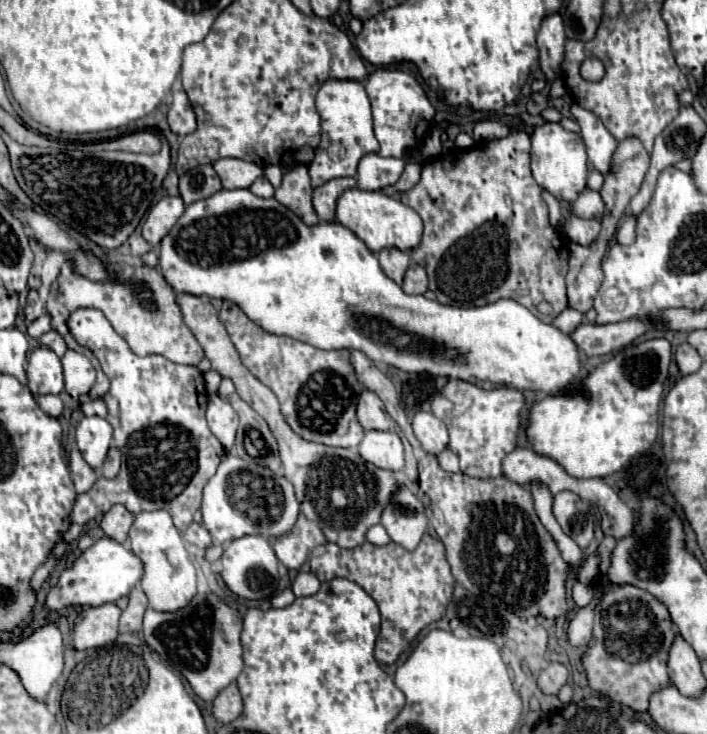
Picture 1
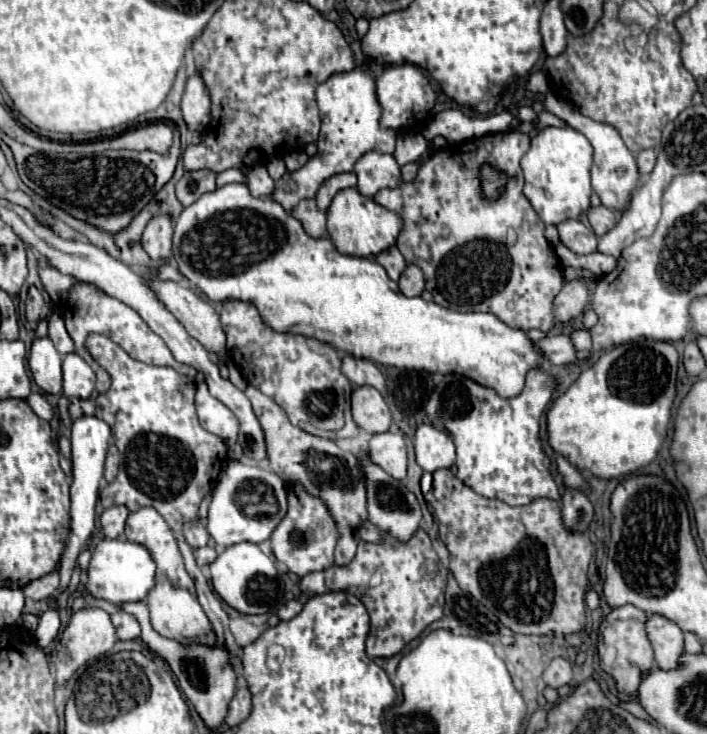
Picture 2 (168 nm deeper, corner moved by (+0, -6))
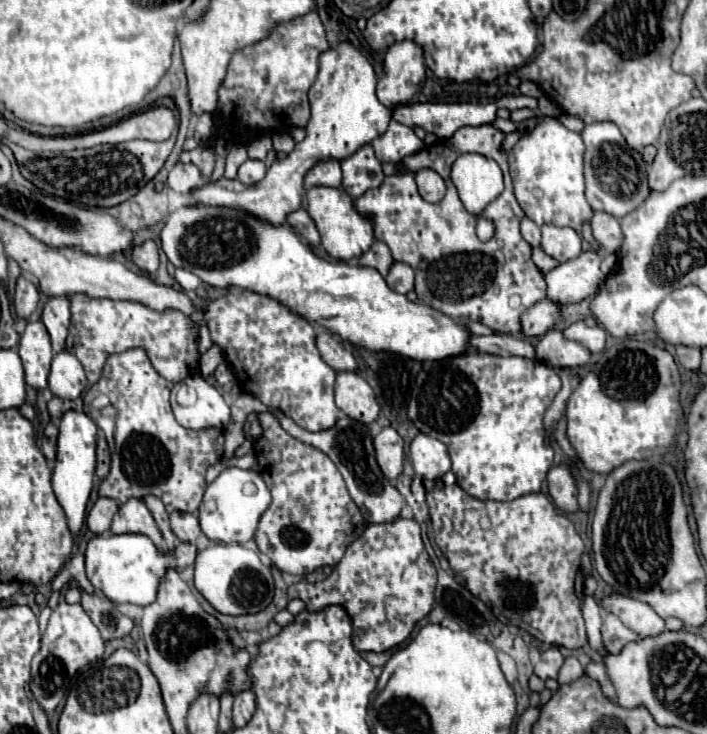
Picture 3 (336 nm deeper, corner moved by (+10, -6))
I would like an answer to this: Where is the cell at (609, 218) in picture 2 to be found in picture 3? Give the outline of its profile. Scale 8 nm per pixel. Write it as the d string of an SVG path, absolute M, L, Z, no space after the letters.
M593 213L591 217L591 229L593 229L593 237L595 241L607 251L607 253L615 253L621 245L621 227L619 221L609 215L609 213Z

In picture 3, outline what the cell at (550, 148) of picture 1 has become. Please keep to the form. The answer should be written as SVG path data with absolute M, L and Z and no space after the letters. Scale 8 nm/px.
M545 117L531 133L519 139L519 145L509 151L507 157L515 197L531 221L537 225L549 223L557 227L573 227L579 233L581 223L591 219L593 209L583 193L583 153L585 145L581 135L569 131L553 117Z

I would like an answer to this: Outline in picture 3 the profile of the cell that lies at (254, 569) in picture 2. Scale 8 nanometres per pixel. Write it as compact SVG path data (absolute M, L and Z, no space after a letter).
M215 543L197 553L195 587L223 615L259 613L273 601L273 577L269 567L261 563L257 551L251 551L237 543Z

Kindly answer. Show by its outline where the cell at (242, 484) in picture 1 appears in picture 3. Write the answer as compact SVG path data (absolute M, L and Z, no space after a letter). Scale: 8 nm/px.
M227 467L219 473L219 477L205 489L203 501L199 505L199 523L201 531L209 541L217 543L247 543L253 539L259 519L271 505L271 493L263 481L263 477L253 469Z

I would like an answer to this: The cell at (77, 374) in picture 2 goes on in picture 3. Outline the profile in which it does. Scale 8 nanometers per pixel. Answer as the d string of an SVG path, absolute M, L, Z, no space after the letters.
M61 351L53 357L51 373L49 373L49 389L55 397L61 397L63 401L77 399L87 387L85 371L79 363L79 359L69 353Z

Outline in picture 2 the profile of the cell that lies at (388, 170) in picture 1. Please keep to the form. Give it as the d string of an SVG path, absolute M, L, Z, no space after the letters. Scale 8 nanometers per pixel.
M369 151L355 163L357 173L357 189L365 197L373 197L379 189L393 189L401 183L401 169L393 155Z

